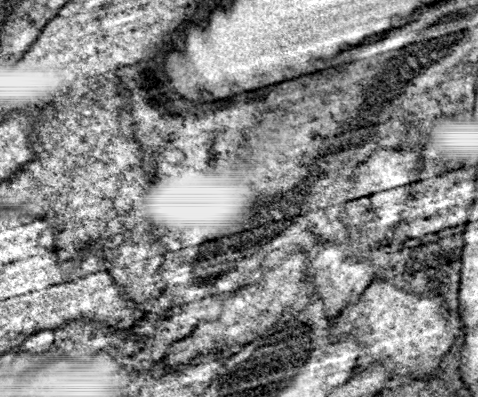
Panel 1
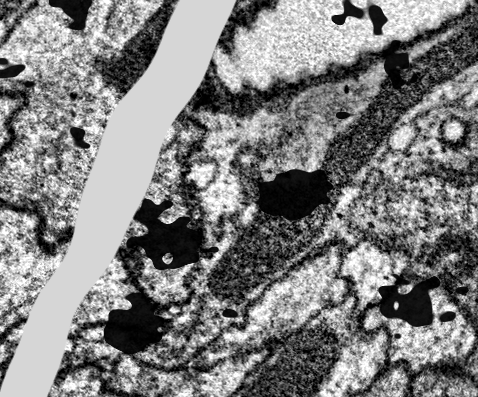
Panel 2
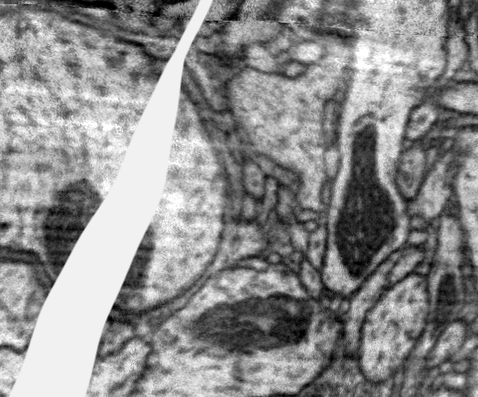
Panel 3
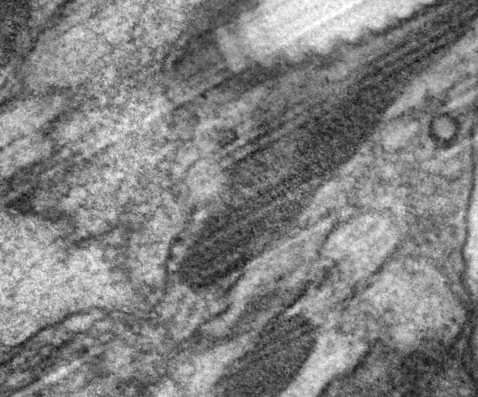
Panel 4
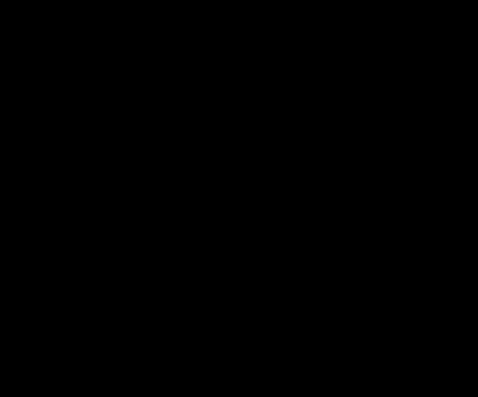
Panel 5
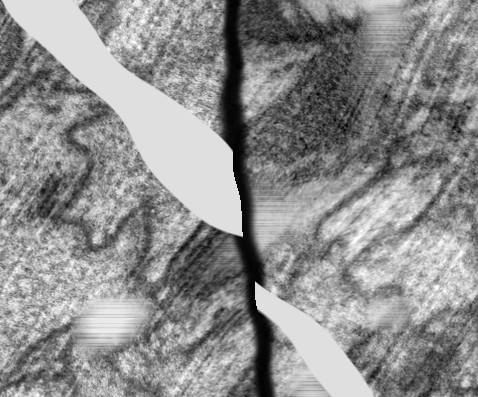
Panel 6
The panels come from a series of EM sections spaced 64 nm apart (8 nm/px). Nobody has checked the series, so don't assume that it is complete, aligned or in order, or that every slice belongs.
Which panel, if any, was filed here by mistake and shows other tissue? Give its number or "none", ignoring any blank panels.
3

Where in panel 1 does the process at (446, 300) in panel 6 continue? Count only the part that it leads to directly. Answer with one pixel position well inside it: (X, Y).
(404, 334)

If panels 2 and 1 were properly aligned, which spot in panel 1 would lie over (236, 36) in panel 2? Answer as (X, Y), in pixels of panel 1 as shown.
(214, 27)

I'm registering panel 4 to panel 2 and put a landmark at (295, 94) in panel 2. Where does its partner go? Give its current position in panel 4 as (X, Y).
(275, 85)

